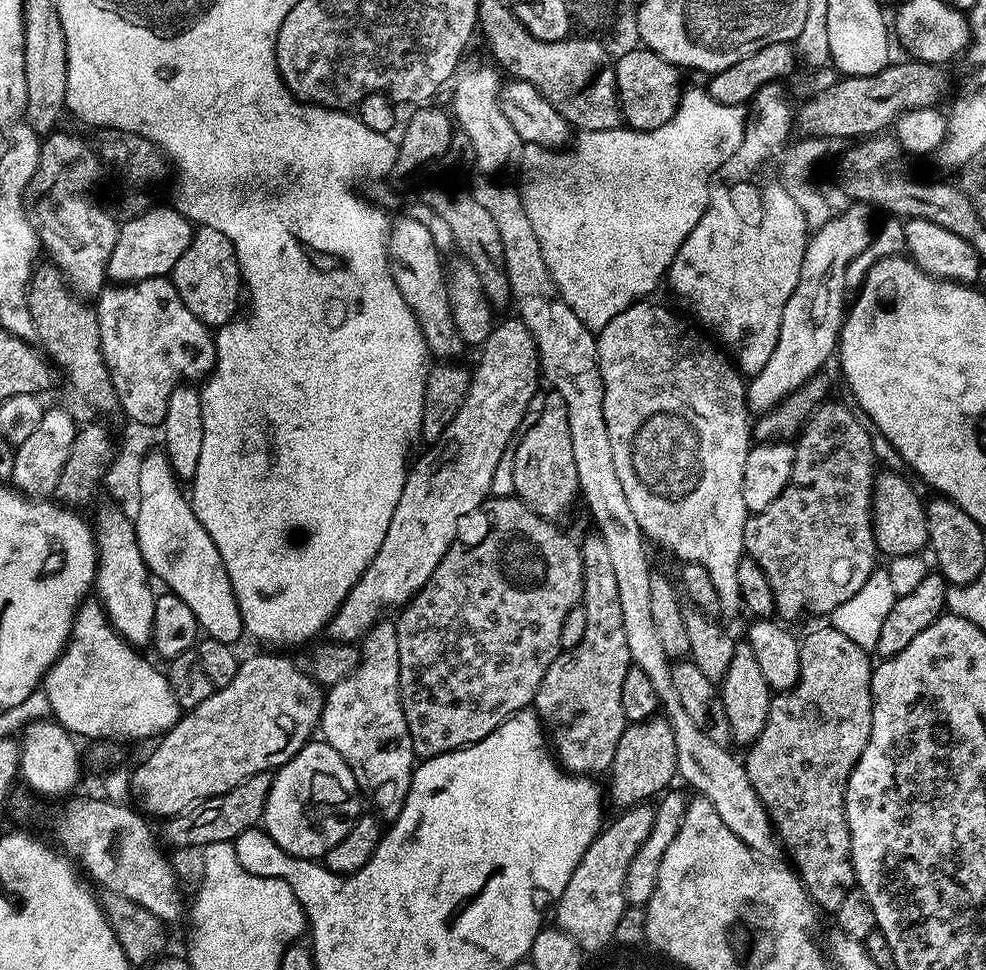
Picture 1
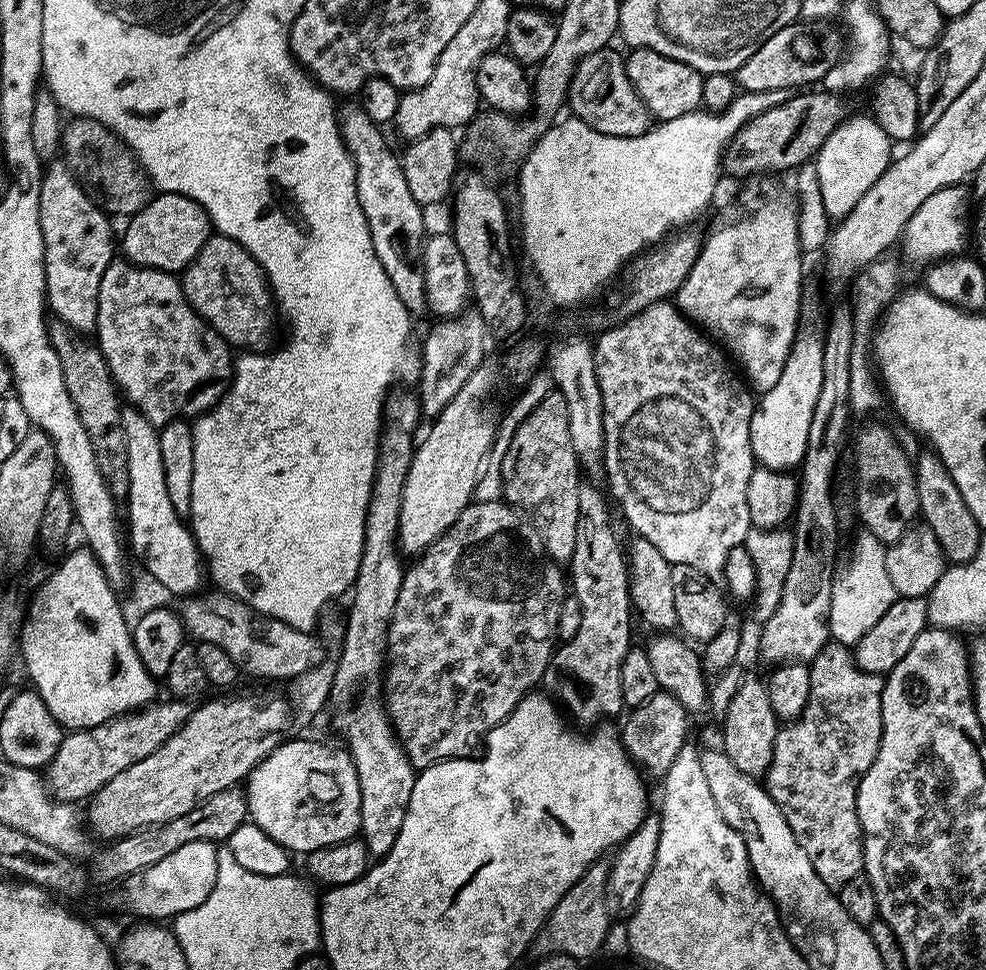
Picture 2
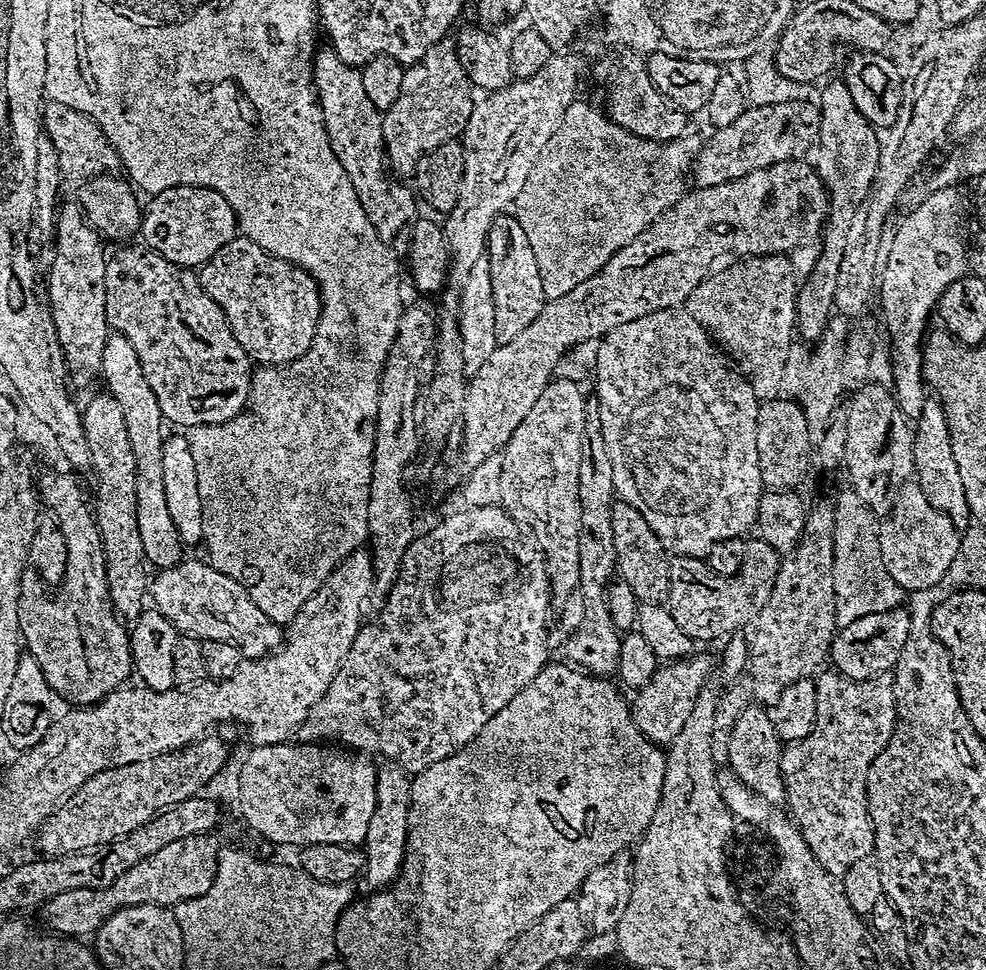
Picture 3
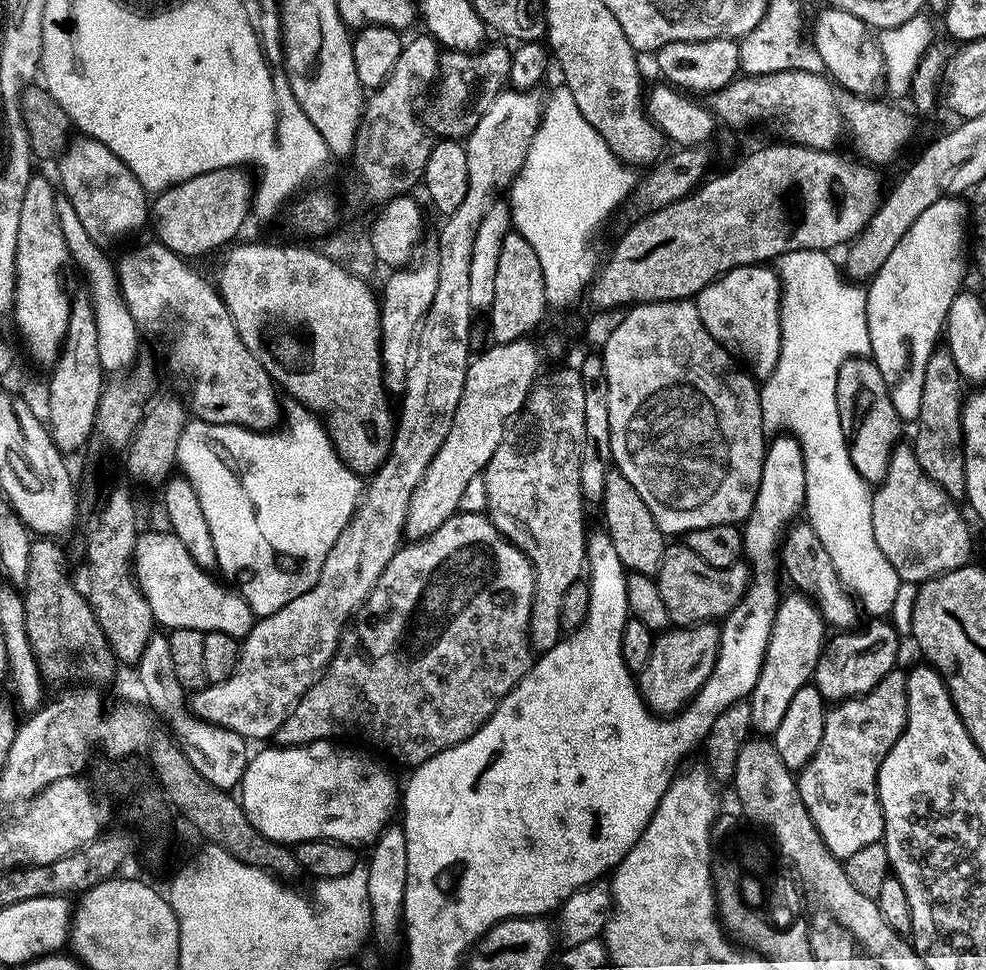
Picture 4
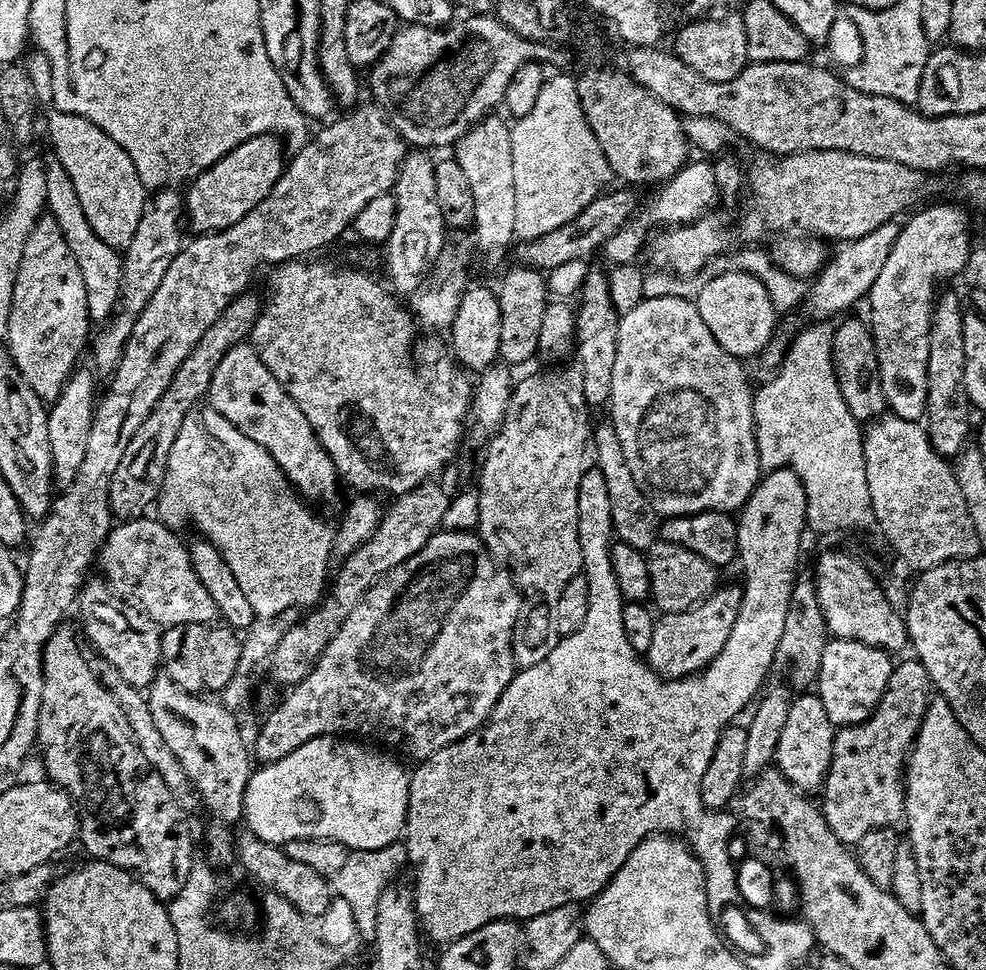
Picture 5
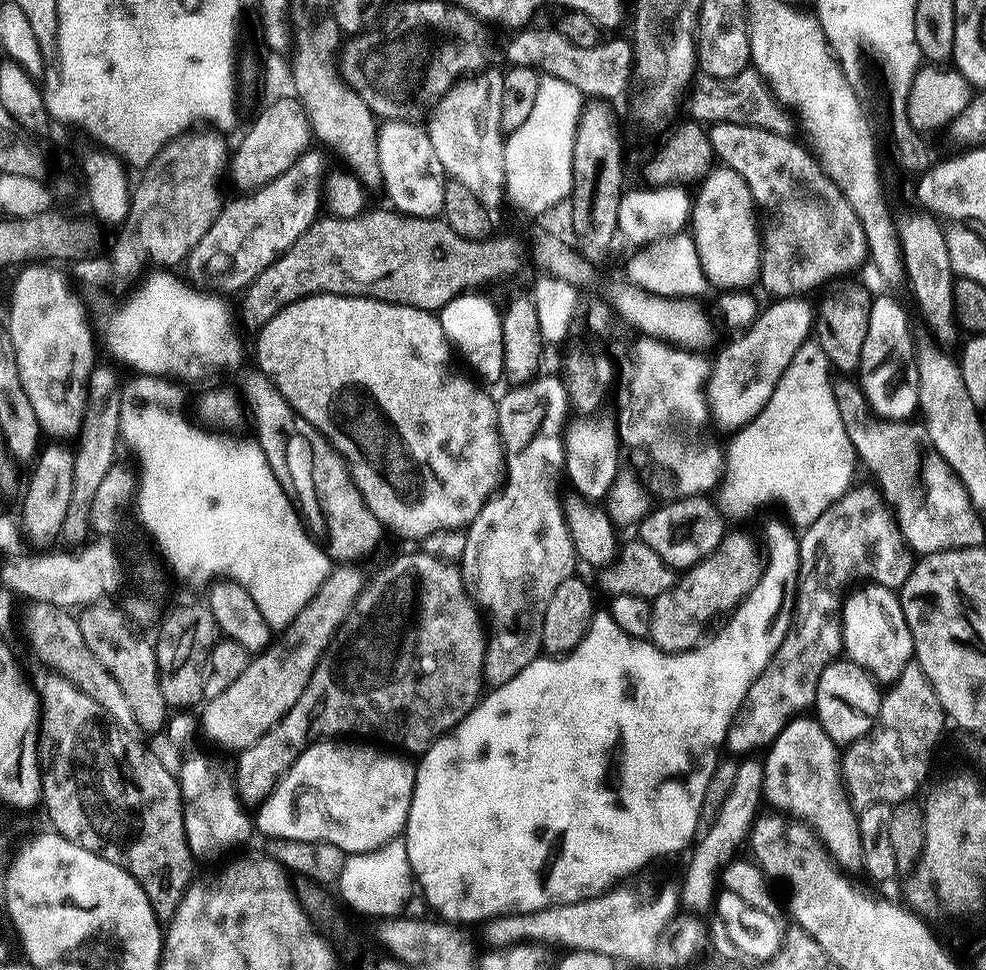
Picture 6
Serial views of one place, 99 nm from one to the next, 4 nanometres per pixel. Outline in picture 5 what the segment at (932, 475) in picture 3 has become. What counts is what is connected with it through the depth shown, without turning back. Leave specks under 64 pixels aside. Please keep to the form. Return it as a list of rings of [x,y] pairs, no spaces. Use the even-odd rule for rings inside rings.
[[[944,292],[935,297],[932,317],[928,322],[928,357],[926,358],[926,402],[923,419],[934,450],[939,456],[952,458],[961,451],[968,436],[968,408],[970,404],[964,396],[964,363],[966,354],[962,346],[963,313],[960,300],[952,292]]]

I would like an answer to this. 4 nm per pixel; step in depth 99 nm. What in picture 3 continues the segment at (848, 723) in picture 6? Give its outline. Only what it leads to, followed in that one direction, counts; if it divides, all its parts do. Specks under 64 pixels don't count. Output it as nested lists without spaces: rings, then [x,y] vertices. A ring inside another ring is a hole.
[[[901,606],[878,614],[868,614],[843,625],[832,638],[831,667],[851,680],[875,680],[891,673],[900,662],[902,650],[914,636],[912,616],[906,608]]]

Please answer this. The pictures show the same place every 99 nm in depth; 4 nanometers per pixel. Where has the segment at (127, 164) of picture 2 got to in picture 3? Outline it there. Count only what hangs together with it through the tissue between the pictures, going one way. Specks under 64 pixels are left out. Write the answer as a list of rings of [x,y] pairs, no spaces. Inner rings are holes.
[[[48,100],[40,110],[40,126],[42,135],[50,138],[55,153],[58,154],[58,166],[65,181],[85,182],[96,176],[115,173],[121,167],[120,156],[116,148],[106,138],[106,134],[82,110],[74,110],[74,106],[62,106],[62,102]]]

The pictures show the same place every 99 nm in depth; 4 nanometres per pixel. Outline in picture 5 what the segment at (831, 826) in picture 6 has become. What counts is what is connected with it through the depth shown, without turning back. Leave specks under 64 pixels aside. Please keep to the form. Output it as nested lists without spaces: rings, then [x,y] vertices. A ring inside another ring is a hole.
[[[819,695],[797,696],[800,697],[797,700],[795,697],[790,703],[786,726],[782,726],[782,734],[778,738],[774,767],[792,783],[793,788],[799,788],[805,794],[812,794],[812,791],[815,793],[824,787],[824,779],[832,757],[834,725],[830,718],[826,718],[826,706],[822,706]]]

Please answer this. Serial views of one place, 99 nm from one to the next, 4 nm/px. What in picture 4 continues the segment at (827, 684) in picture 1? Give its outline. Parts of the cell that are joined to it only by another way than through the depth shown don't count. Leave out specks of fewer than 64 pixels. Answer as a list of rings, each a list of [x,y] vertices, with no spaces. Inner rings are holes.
[[[903,671],[887,672],[878,683],[862,696],[850,696],[846,700],[833,703],[824,713],[826,726],[822,726],[822,742],[818,750],[799,769],[796,776],[798,794],[802,794],[802,802],[822,838],[826,842],[826,850],[837,860],[843,862],[850,854],[858,854],[865,846],[879,844],[884,838],[884,819],[882,806],[878,798],[878,770],[886,758],[886,754],[898,742],[904,732],[908,717],[908,698],[906,686],[908,677]]]

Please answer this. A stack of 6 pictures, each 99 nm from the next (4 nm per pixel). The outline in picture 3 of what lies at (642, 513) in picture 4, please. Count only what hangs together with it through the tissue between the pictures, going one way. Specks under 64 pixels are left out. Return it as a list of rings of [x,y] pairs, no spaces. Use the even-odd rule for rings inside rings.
[[[616,502],[612,506],[612,526],[616,572],[619,579],[626,586],[630,586],[640,604],[660,604],[667,601],[670,586],[668,577],[670,556],[658,534],[650,530],[650,522],[646,522],[646,518],[642,518],[642,514],[634,510],[634,506]]]

